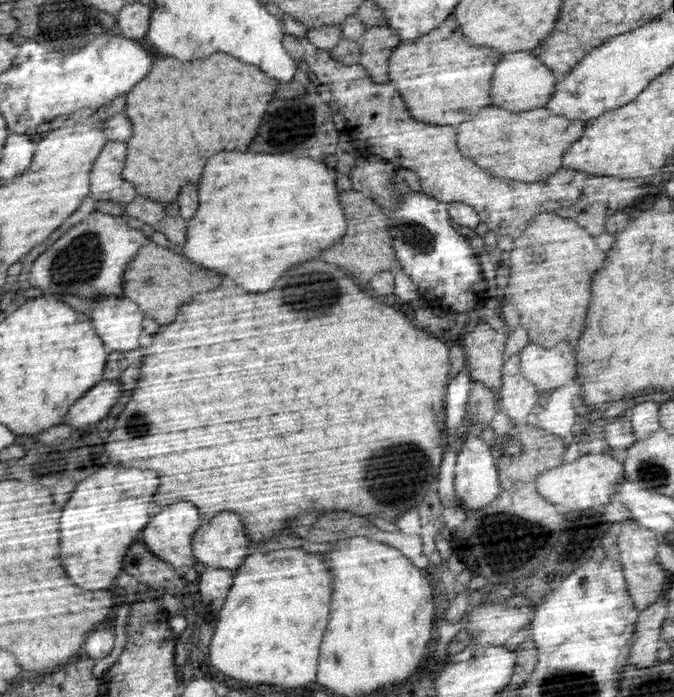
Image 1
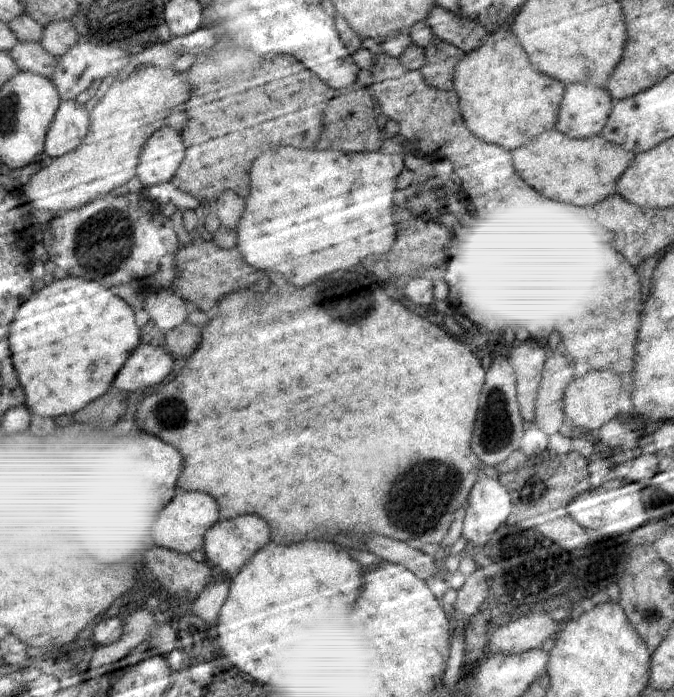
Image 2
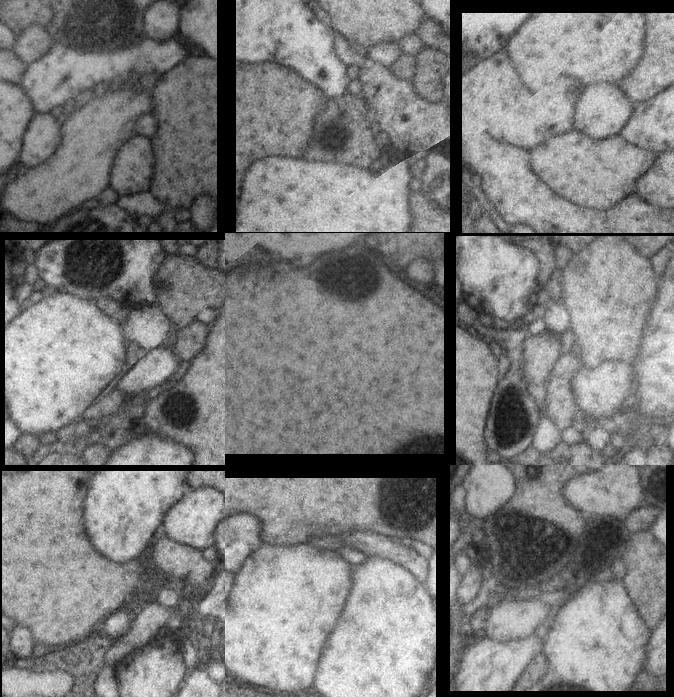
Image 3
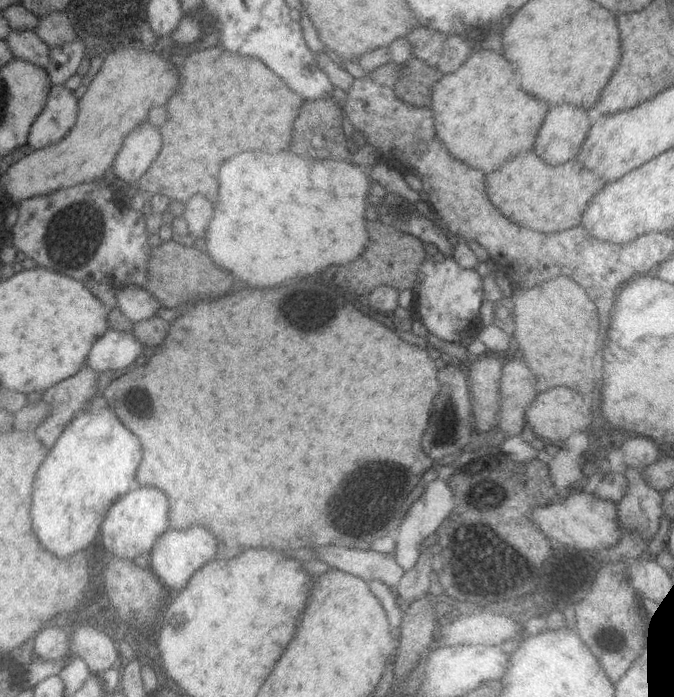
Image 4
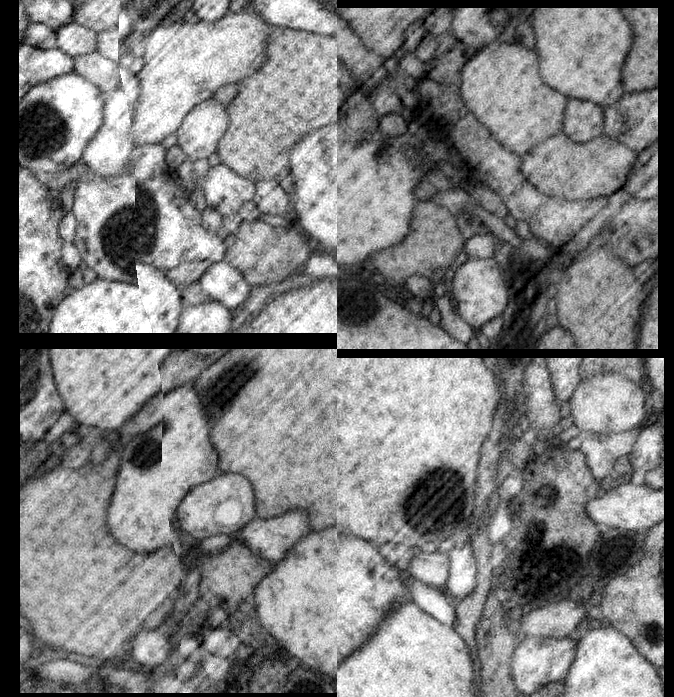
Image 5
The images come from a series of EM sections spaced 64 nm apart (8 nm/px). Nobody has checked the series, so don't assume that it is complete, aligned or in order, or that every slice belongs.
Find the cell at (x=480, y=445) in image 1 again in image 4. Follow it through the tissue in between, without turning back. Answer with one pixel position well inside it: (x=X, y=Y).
(x=422, y=520)

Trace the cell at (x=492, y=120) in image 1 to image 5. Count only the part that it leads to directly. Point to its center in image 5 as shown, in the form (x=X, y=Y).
(x=558, y=167)

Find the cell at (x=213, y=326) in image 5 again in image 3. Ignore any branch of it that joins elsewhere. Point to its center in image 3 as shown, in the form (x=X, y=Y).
(x=155, y=368)

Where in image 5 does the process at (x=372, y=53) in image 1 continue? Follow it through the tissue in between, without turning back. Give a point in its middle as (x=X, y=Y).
(x=450, y=55)

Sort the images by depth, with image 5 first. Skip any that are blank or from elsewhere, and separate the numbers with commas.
5, 4, 2, 3, 1

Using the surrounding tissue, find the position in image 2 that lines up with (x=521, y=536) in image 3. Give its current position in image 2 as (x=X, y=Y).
(x=516, y=553)

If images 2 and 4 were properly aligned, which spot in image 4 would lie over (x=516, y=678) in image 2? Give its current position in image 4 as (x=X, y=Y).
(x=457, y=671)

